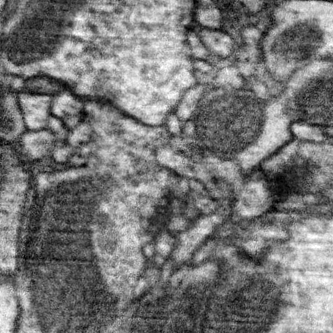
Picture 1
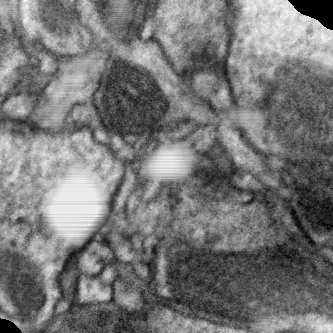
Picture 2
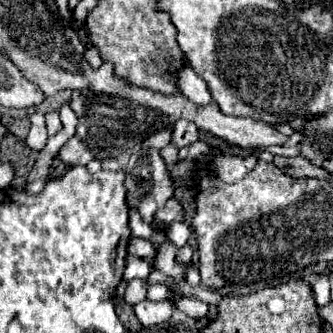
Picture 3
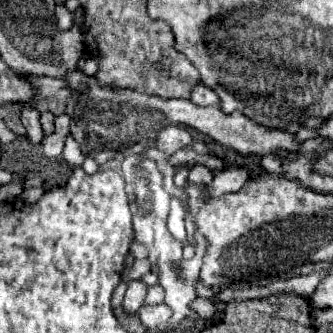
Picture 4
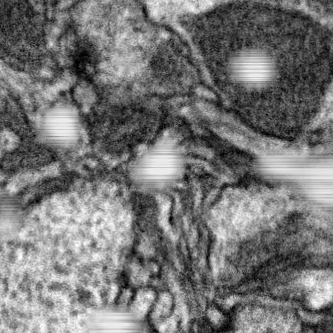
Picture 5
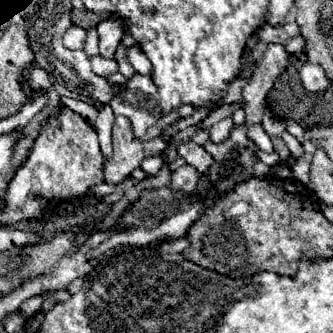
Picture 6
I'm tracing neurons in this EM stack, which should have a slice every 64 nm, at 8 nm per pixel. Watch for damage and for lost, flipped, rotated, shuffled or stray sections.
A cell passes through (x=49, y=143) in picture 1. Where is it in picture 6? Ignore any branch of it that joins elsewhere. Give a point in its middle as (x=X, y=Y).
(x=38, y=79)

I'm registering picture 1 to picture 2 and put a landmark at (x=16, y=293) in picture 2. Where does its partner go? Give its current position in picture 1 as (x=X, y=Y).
(x=21, y=34)

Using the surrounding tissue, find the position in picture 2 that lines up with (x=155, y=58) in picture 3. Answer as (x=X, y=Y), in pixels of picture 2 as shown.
(x=199, y=64)

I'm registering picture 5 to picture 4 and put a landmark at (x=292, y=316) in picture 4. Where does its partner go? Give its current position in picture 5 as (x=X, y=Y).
(x=290, y=318)

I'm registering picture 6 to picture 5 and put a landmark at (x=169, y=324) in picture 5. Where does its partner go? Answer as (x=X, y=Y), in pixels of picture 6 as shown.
(x=77, y=43)

